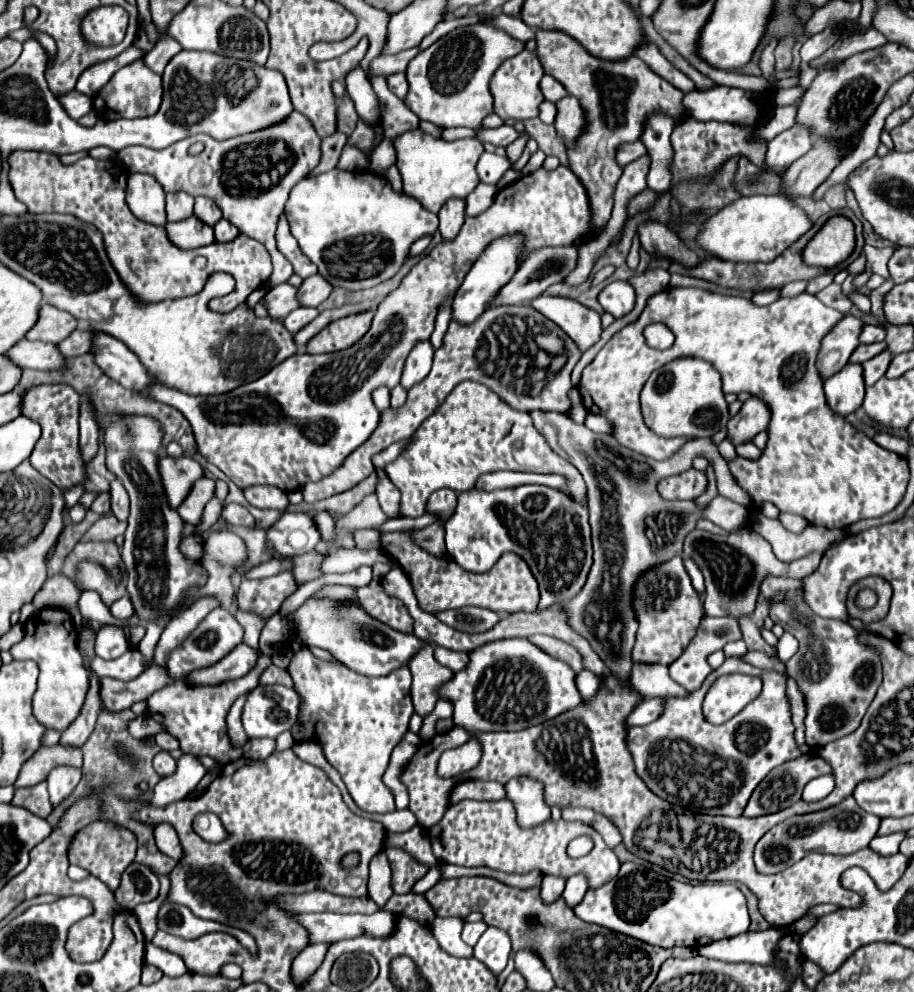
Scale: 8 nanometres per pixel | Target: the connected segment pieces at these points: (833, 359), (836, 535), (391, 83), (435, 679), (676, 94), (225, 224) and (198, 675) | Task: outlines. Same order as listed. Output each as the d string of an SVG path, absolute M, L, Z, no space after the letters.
M846 314L824 336L818 358L816 358L816 368L824 380L836 372L840 372L846 366L850 354L858 346L858 336L860 336L863 325L860 318Z
M756 512L752 530L770 543L774 555L782 562L792 562L812 552L824 554L832 544L844 538L842 530L828 530L822 526L808 526L802 534L792 534L778 524L778 520L766 518L762 512Z
M396 72L396 74L390 74L386 78L388 82L388 88L398 96L398 98L404 98L406 92L408 92L408 82L406 82L406 74L404 72Z
M426 646L412 658L412 664L408 664L408 668L412 672L410 696L412 696L414 710L420 716L426 716L432 712L432 708L438 700L434 688L454 675L452 670L434 660L432 654L434 654L434 646Z
M536 30L536 44L544 72L554 76L568 94L576 96L584 110L584 130L566 150L572 172L588 190L592 222L604 226L610 220L616 182L622 176L622 168L616 164L616 148L622 142L636 142L642 138L646 120L652 114L662 112L672 118L684 114L684 92L654 74L636 56L630 56L628 60L600 60L578 40L572 40L572 36L560 30Z
M222 218L222 220L216 224L216 228L214 228L216 242L230 242L230 240L234 240L238 234L240 234L238 228L232 226L232 224L230 224L228 220L224 220L224 218Z
M238 644L218 664L212 664L212 666L202 668L202 670L192 670L182 680L188 682L188 684L192 684L192 686L228 682L228 680L234 680L234 678L244 676L256 664L256 658L258 658L258 652L254 648L250 648L246 644Z

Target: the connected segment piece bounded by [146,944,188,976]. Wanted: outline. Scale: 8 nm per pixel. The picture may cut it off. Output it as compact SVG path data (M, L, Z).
M146 944L146 962L158 966L168 976L180 976L180 974L188 972L188 968L180 956L166 952L162 948L156 948L154 944Z

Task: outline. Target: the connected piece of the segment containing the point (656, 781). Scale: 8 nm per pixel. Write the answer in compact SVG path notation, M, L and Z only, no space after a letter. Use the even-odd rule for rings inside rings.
M740 658L724 660L724 664L720 668L716 668L714 672L710 672L706 676L704 684L696 692L690 692L684 698L664 696L664 710L662 710L660 718L656 718L654 722L650 722L646 726L626 728L626 744L632 754L636 774L644 780L644 784L656 796L660 796L662 800L666 800L670 804L692 810L692 812L698 812L698 808L702 808L702 806L706 810L712 810L712 808L716 810L716 806L724 806L724 810L726 810L724 816L734 816L734 814L740 816L746 808L750 794L760 784L760 780L778 764L800 756L798 744L794 742L794 726L790 720L790 708L788 708L788 700L786 700L786 676L782 676L780 672L772 672L772 668L768 668L768 670L754 668L754 666L742 662ZM734 672L762 678L764 688L762 688L760 696L756 698L756 706L746 706L734 718L730 718L728 722L718 724L718 726L706 722L706 718L702 716L702 700L704 700L708 688L712 686L712 682L716 678L720 678L724 674L734 674ZM736 764L762 764L762 772L740 772L736 768Z

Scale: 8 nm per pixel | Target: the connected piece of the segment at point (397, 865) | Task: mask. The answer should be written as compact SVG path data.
M386 848L392 868L392 890L395 894L407 894L413 885L428 872L428 867L412 860L410 854L398 848Z

